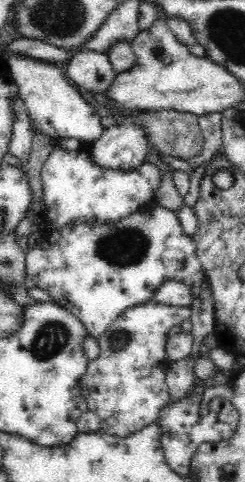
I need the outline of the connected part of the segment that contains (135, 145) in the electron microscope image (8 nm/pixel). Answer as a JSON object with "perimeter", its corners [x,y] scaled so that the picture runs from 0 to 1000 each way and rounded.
{"perimeter":[[[555,255],[473,257],[424,268],[416,276],[408,286],[380,295],[371,313],[351,322],[351,326],[376,326],[392,346],[449,355],[531,357],[567,351],[588,340],[608,293]]]}

